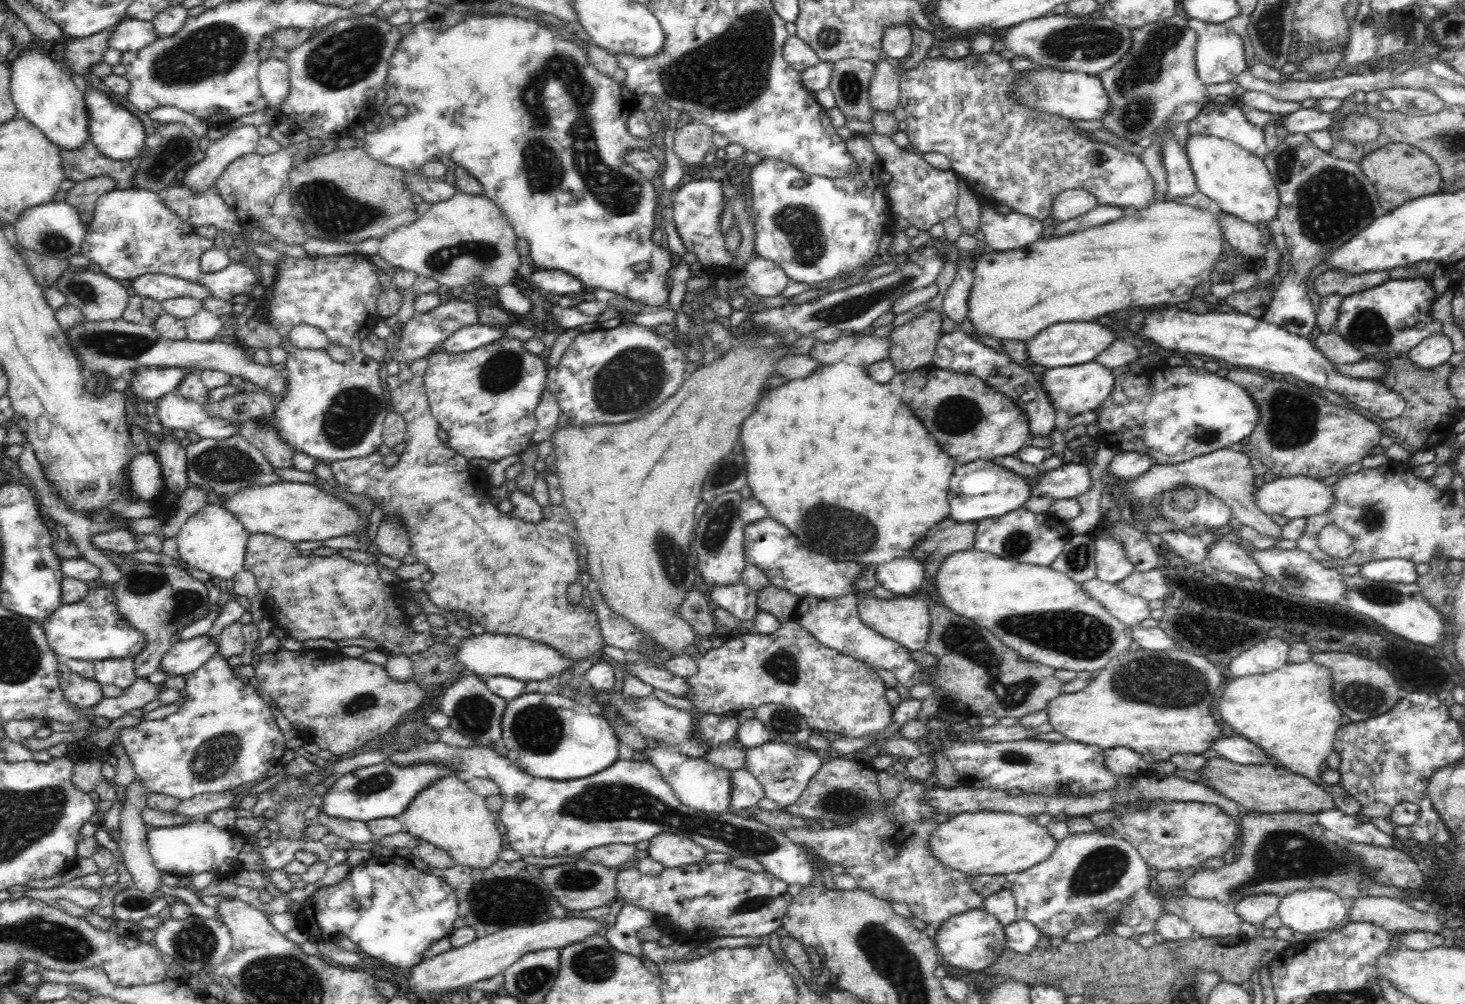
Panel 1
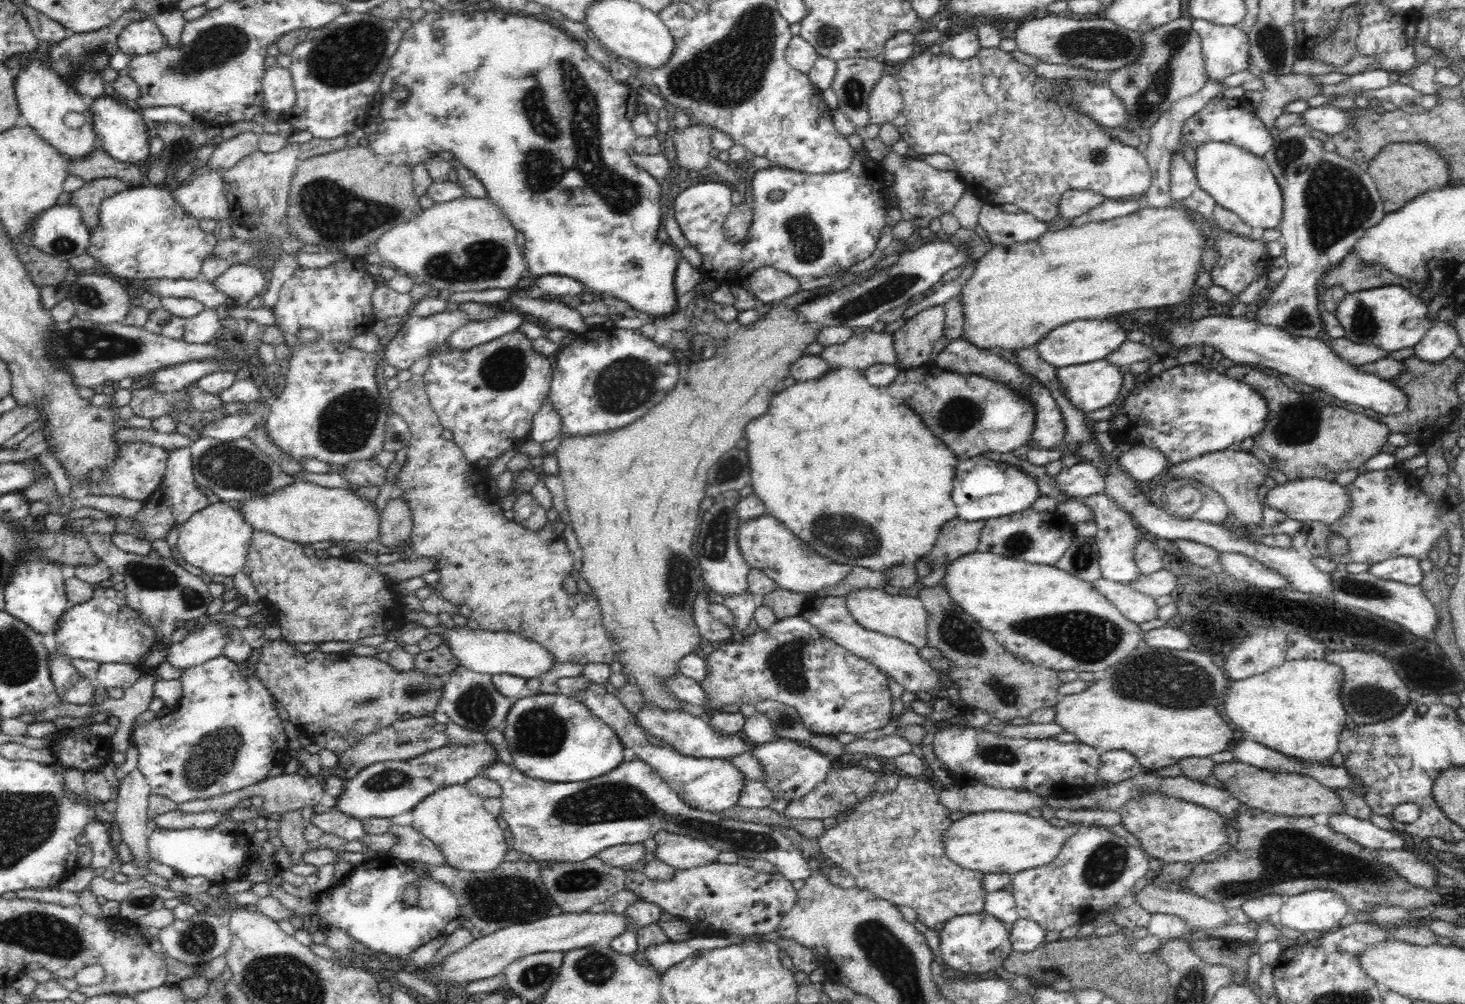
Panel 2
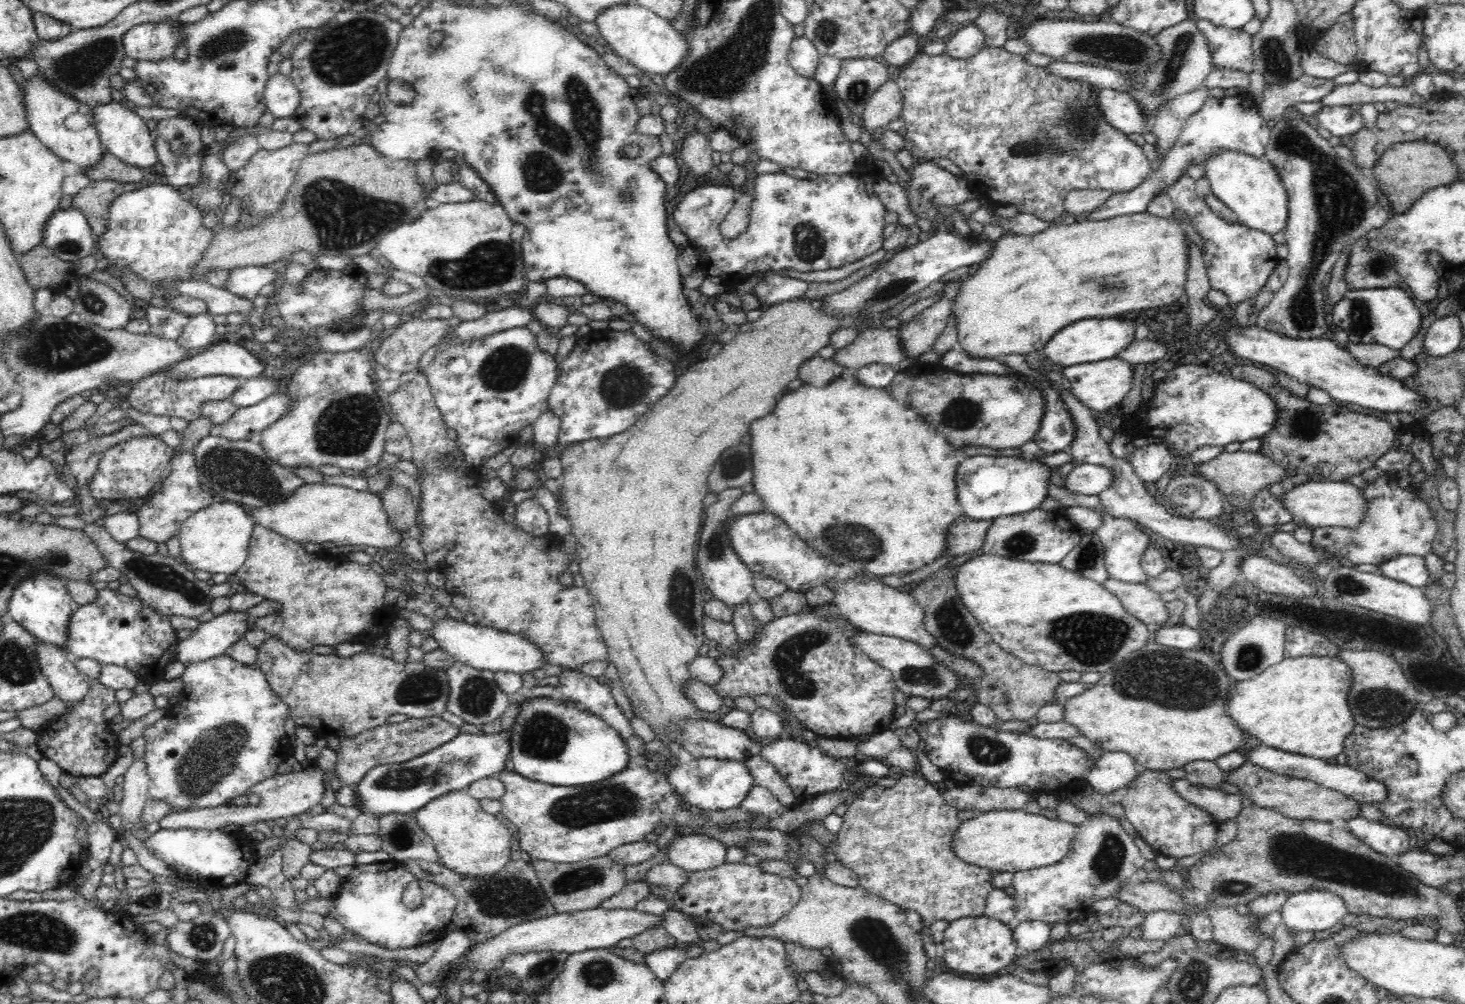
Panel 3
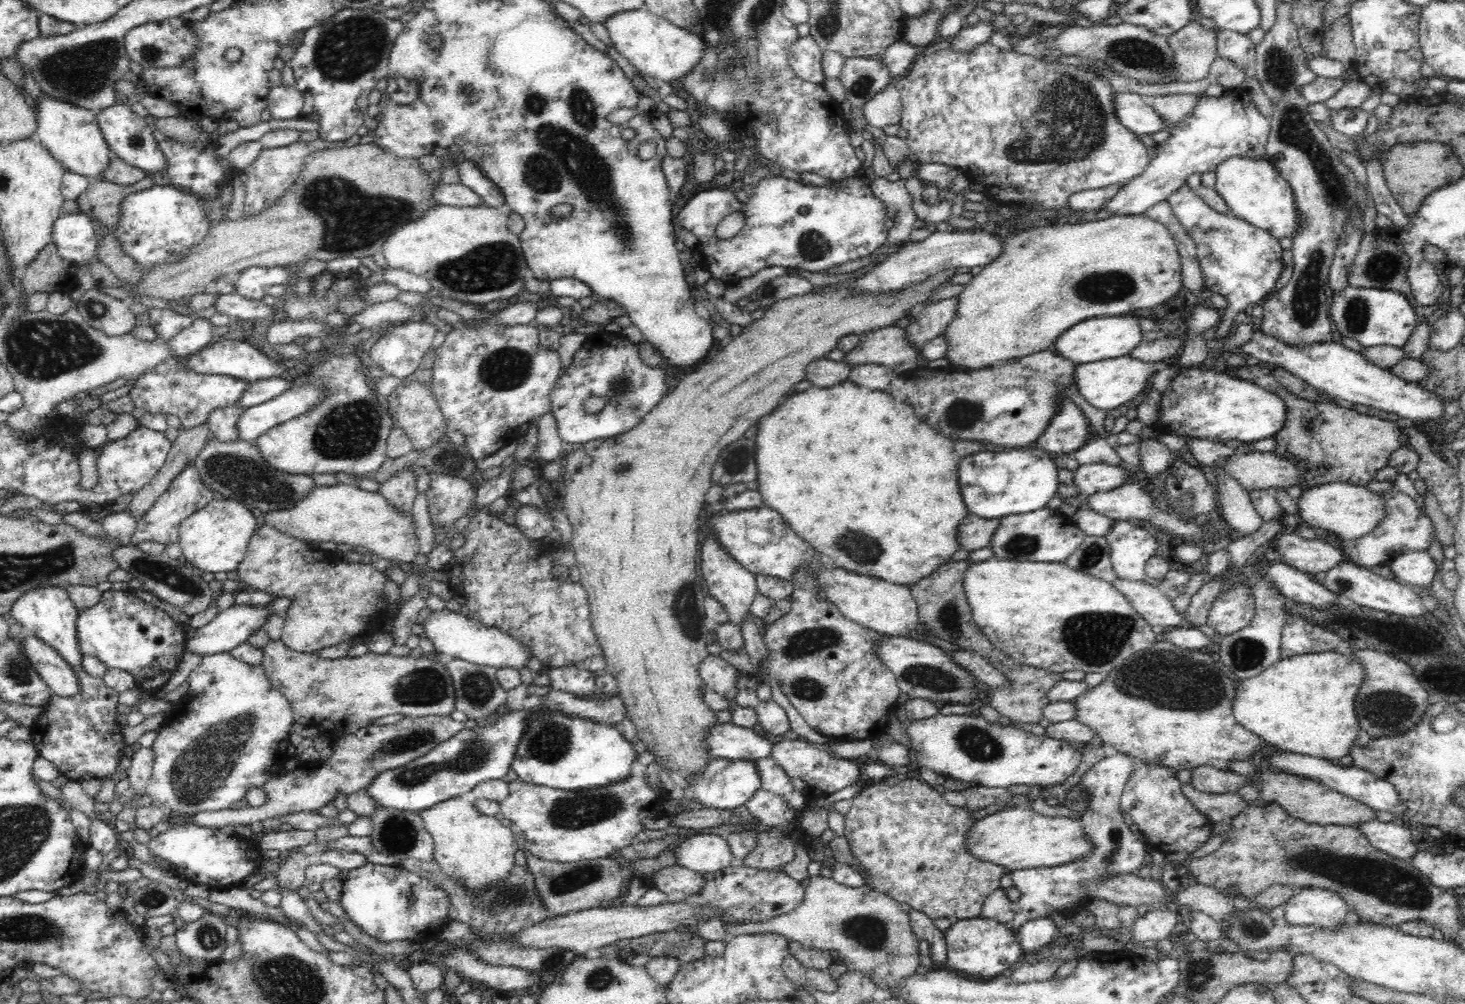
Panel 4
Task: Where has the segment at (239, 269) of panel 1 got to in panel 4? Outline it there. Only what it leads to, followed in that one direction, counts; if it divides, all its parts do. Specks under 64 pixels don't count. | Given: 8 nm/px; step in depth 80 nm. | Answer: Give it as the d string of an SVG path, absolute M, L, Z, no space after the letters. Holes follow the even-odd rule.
M251 266L240 272L235 279L235 292L244 298L260 301L264 293L264 286L274 286L274 284L288 284L290 271L282 266L272 268L260 268Z

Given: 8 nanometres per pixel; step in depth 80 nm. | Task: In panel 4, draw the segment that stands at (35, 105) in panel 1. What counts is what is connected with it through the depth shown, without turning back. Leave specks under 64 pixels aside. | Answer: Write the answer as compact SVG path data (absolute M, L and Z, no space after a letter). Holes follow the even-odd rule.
M42 94L36 102L35 113L38 128L31 139L46 147L70 173L87 177L91 182L99 181L110 166L112 153L104 135L99 130L94 112L72 106L70 102L59 102Z

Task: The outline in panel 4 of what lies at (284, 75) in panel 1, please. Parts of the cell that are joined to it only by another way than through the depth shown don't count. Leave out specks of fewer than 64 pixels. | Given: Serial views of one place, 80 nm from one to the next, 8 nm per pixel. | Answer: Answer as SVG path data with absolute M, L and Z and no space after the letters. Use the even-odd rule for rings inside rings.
M280 84L270 87L267 93L267 108L274 119L294 120L301 117L303 104L303 95L295 86Z

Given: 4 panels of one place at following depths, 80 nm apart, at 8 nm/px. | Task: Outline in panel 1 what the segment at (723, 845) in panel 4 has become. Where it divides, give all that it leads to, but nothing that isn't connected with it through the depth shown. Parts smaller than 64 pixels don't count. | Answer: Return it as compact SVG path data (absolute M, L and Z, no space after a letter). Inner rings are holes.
M660 833L649 840L645 855L665 868L678 868L704 863L706 848L693 839L672 833Z

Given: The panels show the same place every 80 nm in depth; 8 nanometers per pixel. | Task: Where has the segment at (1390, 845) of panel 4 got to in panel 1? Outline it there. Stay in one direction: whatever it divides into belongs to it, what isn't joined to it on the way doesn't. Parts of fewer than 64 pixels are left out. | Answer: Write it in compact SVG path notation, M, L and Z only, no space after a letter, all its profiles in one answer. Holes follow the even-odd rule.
M1336 808L1315 815L1325 830L1332 830L1352 842L1390 848L1397 839L1394 835L1380 831L1372 822L1358 822L1354 816L1344 814Z

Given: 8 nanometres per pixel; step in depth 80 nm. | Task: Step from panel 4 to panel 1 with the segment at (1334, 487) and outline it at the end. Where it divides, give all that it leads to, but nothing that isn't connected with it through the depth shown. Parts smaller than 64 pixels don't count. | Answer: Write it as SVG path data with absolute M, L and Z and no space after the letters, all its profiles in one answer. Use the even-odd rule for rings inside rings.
M1303 476L1276 477L1273 481L1263 483L1256 488L1256 503L1267 516L1280 514L1288 517L1289 520L1300 517L1308 519L1330 512L1336 506L1336 495L1334 495L1333 487L1324 485L1320 479Z

